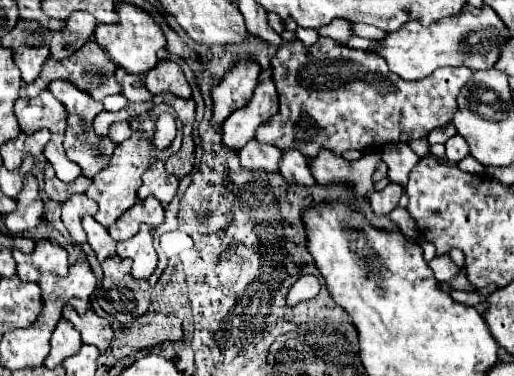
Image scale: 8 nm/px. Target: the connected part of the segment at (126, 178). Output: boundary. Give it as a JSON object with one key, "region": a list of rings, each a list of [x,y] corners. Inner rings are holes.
{"region":[[[154,106],[154,108],[146,110],[146,112],[142,112],[140,116],[136,116],[134,120],[130,120],[132,136],[126,142],[122,142],[122,144],[118,144],[114,148],[108,166],[92,178],[92,184],[86,190],[86,196],[90,196],[92,200],[98,202],[98,212],[94,214],[94,220],[100,222],[102,226],[110,226],[116,218],[120,218],[138,200],[136,192],[138,192],[138,184],[142,184],[140,176],[148,168],[150,160],[154,160],[154,158],[168,158],[164,154],[166,150],[158,152],[154,148],[154,124],[156,124],[156,120],[158,120],[158,116],[162,112],[168,112],[168,110]],[[142,132],[144,132],[144,138],[142,138]]]}

